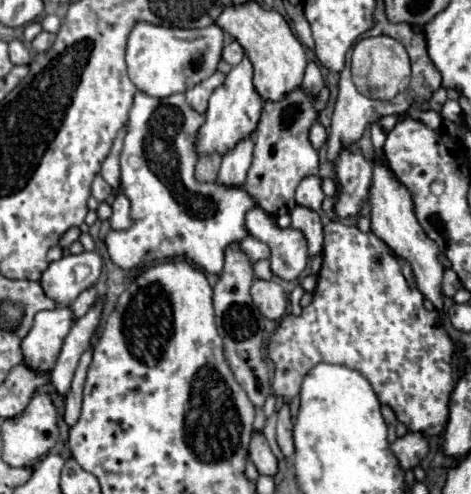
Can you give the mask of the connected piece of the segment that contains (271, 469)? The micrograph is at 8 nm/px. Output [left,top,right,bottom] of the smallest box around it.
[248,432,278,476]

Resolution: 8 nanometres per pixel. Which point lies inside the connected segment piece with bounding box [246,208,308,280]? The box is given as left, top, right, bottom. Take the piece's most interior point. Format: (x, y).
(288, 255)

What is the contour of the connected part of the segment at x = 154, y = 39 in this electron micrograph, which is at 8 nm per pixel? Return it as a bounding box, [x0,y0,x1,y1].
[126,22,224,98]

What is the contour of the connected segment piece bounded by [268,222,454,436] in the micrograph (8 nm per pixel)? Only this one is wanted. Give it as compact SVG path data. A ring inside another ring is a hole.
M326 222L326 224L324 224L324 262L322 262L322 270L320 270L320 274L318 274L318 286L316 286L316 290L314 290L314 300L312 300L312 304L306 306L300 316L294 316L294 314L284 316L282 322L278 324L276 332L270 336L270 342L268 342L268 356L270 356L270 360L272 360L274 366L276 366L276 370L274 370L274 380L272 380L272 392L274 392L274 396L282 398L284 402L288 402L290 398L294 398L294 396L300 392L300 384L302 384L304 376L306 376L316 364L320 364L320 362L344 364L344 366L350 366L350 368L362 372L362 374L370 380L370 384L372 384L372 388L374 388L380 404L388 404L388 406L394 410L396 418L398 418L410 432L420 432L420 434L424 434L424 436L436 436L436 434L440 434L442 428L444 428L444 424L446 424L446 420L448 420L448 398L450 398L450 392L452 392L452 388L454 388L452 366L450 366L452 354L454 354L454 344L452 344L448 332L444 330L444 326L438 324L438 314L436 314L436 310L426 310L426 308L424 308L424 296L422 296L422 292L420 292L416 286L410 286L410 284L406 282L406 278L402 276L402 268L400 268L400 262L398 262L398 256L394 254L394 250L392 250L384 240L380 240L376 234L372 234L372 232L360 232L354 224L342 224L342 222Z

